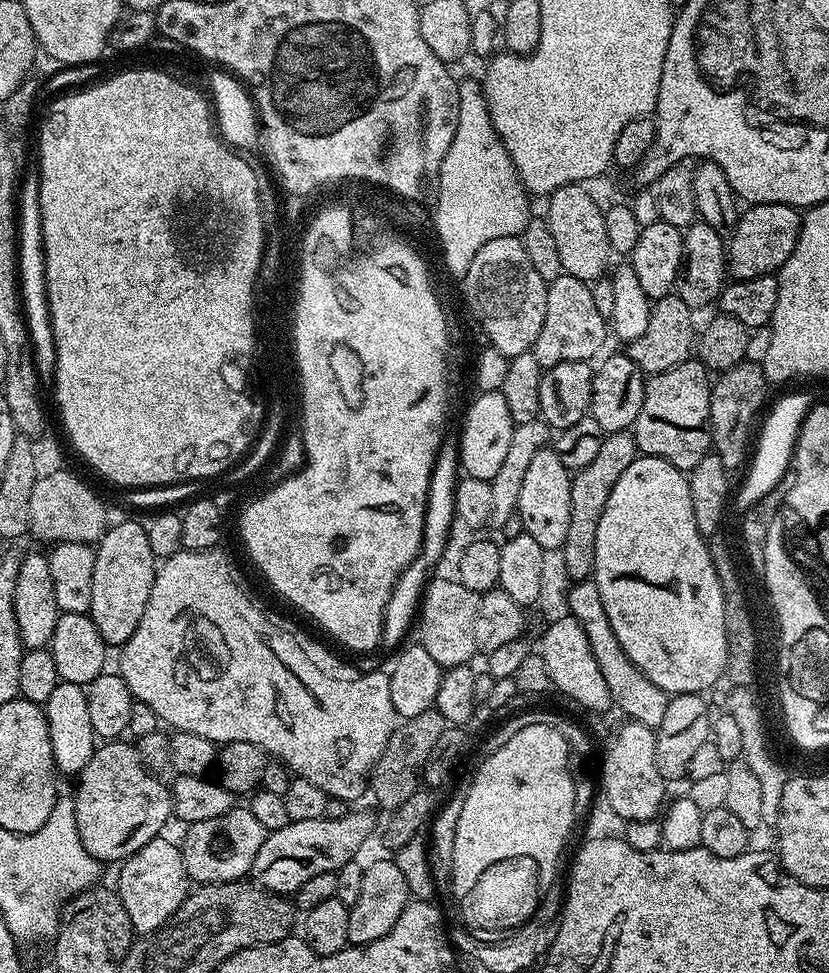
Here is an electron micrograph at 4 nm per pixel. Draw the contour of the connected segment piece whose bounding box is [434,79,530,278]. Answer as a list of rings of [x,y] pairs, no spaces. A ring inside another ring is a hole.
[[[461,79],[458,84],[458,126],[454,130],[454,142],[450,142],[446,158],[442,158],[440,183],[434,197],[436,236],[440,239],[440,252],[444,255],[444,264],[449,274],[463,278],[466,270],[470,270],[470,262],[474,262],[474,254],[478,254],[486,242],[494,242],[494,238],[519,236],[524,232],[530,219],[528,200],[530,193],[520,181],[514,162],[492,125],[481,81]]]

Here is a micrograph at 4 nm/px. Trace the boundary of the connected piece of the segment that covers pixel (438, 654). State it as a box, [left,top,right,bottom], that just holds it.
[418,576,480,669]

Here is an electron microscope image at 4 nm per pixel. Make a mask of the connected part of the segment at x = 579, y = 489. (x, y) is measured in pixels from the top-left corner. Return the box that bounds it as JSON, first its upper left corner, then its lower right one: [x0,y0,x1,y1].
[562,431,637,581]

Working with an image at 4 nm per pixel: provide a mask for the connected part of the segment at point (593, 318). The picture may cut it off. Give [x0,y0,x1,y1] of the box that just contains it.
[531,275,609,368]

